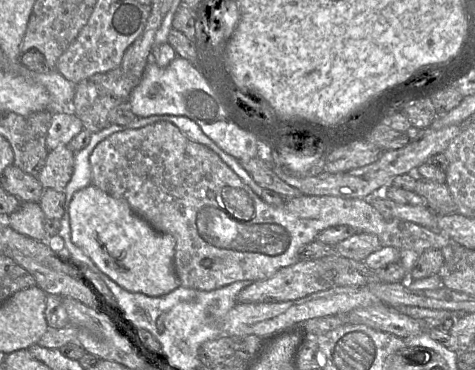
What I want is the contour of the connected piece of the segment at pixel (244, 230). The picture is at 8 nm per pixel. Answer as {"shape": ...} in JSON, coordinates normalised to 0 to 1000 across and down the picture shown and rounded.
{"shape":[[[339,327],[291,349],[267,349],[244,357],[211,384],[189,424],[194,497],[225,524],[267,543],[278,568],[305,592],[324,619],[339,630],[362,635],[371,649],[366,724],[381,762],[381,773],[425,786],[444,786],[501,759],[545,759],[573,749],[585,730],[621,714],[629,705],[632,676],[680,622],[712,611],[733,608],[752,630],[779,630],[794,638],[804,668],[825,665],[840,676],[872,676],[886,686],[901,673],[926,673],[952,657],[947,646],[922,622],[905,622],[876,603],[844,592],[813,592],[775,543],[762,535],[718,535],[709,530],[655,530],[634,527],[602,538],[594,557],[575,557],[556,546],[465,427],[438,397],[404,381],[360,330]]]}

